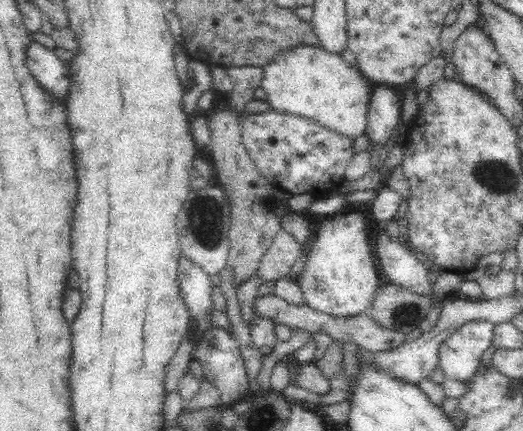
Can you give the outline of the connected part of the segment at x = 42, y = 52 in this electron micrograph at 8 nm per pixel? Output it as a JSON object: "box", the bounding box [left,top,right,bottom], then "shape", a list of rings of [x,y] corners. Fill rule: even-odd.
{"box":[26,40,70,100],"shape":[[[33,40],[29,43],[26,58],[27,66],[37,82],[55,98],[65,100],[70,86],[69,62],[60,60],[54,50]]]}

